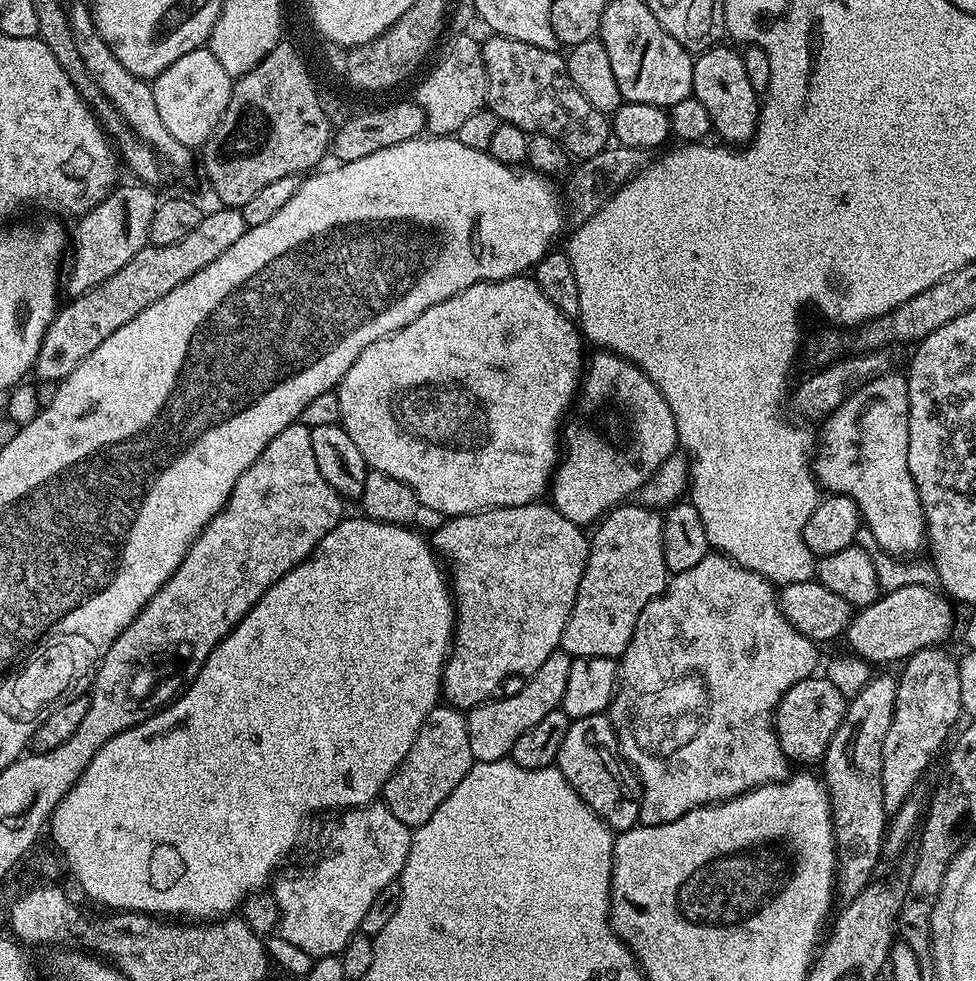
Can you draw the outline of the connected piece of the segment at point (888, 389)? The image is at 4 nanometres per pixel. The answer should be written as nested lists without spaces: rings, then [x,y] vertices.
[[[889,370],[882,376],[876,376],[857,387],[851,394],[845,396],[842,403],[828,415],[827,420],[823,421],[824,436],[819,437],[818,447],[814,452],[814,475],[816,483],[821,489],[827,490],[829,493],[838,496],[848,496],[860,508],[860,514],[863,523],[872,532],[877,540],[879,549],[883,553],[887,553],[891,557],[912,558],[917,554],[915,552],[925,551],[926,533],[928,531],[928,523],[924,521],[924,511],[922,510],[922,502],[918,498],[918,490],[912,481],[910,474],[910,466],[908,465],[908,443],[910,442],[910,434],[908,433],[908,382],[903,375],[900,376],[896,370]]]

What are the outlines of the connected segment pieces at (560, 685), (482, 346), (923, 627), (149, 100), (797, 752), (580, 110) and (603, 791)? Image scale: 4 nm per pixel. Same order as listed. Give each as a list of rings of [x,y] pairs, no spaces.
[[[554,651],[550,658],[546,658],[546,662],[542,662],[542,666],[538,666],[536,672],[521,683],[524,685],[513,696],[501,695],[479,704],[467,713],[470,754],[473,761],[494,762],[505,759],[511,753],[514,742],[518,742],[518,738],[522,738],[522,734],[526,734],[530,726],[534,726],[543,716],[550,714],[550,710],[560,707],[562,694],[566,694],[566,682],[572,661],[573,657],[567,652]]]
[[[521,274],[508,280],[487,280],[481,284],[470,286],[454,298],[446,298],[446,302],[438,302],[438,306],[430,306],[414,322],[400,328],[388,336],[378,338],[346,370],[335,389],[340,407],[340,424],[354,438],[354,446],[362,450],[362,458],[374,472],[385,472],[390,478],[398,478],[406,482],[420,499],[421,505],[432,512],[441,512],[441,517],[451,518],[465,516],[471,512],[482,512],[485,508],[513,508],[523,504],[539,501],[540,496],[549,491],[553,471],[558,463],[558,444],[556,435],[560,432],[560,419],[568,408],[568,403],[577,395],[582,383],[582,373],[586,367],[585,341],[582,332],[574,323],[573,317],[562,314],[550,298],[542,294],[535,279]]]
[[[908,585],[885,591],[879,600],[859,609],[848,626],[846,639],[857,657],[869,665],[903,662],[923,648],[943,645],[952,632],[951,601],[943,591],[926,585]]]
[[[87,3],[71,5],[68,21],[74,34],[74,46],[78,46],[78,55],[82,57],[82,62],[86,62],[86,70],[90,70],[90,78],[98,82],[102,94],[110,98],[110,102],[116,107],[122,119],[128,123],[130,130],[134,130],[134,134],[138,134],[142,142],[150,145],[167,167],[168,164],[172,168],[190,167],[193,149],[187,144],[178,142],[178,138],[174,138],[174,134],[170,134],[170,130],[162,126],[158,106],[154,106],[151,83],[143,80],[141,76],[130,74],[130,70],[126,70],[126,66],[122,66],[118,58],[114,58],[110,46],[100,37],[100,31],[92,23],[89,5]]]
[[[813,674],[802,682],[790,686],[776,707],[776,737],[780,748],[789,761],[816,760],[823,761],[828,743],[834,738],[848,708],[848,700],[841,690],[831,684],[827,678]]]
[[[495,34],[489,35],[487,38],[489,40],[485,39],[482,44],[482,58],[488,79],[486,104],[499,120],[505,124],[518,126],[523,132],[529,134],[554,138],[564,147],[564,151],[568,153],[569,157],[580,162],[592,158],[609,147],[609,117],[603,112],[594,110],[594,106],[590,106],[590,102],[586,102],[586,98],[582,98],[582,94],[578,94],[578,86],[574,86],[574,82],[570,82],[567,59],[561,53],[559,56],[559,51],[542,50],[538,46],[530,46],[530,42],[518,42],[514,38]]]
[[[607,715],[578,718],[569,723],[566,738],[562,738],[562,747],[558,750],[555,767],[559,768],[566,782],[570,782],[578,798],[582,798],[582,802],[586,802],[586,806],[590,806],[590,810],[594,810],[594,814],[598,814],[613,833],[619,834],[640,824],[642,789],[636,771],[622,767],[613,748],[615,743],[614,726]]]

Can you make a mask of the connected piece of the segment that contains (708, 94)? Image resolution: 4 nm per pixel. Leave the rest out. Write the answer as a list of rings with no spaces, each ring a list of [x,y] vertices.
[[[717,46],[699,53],[692,61],[692,95],[706,106],[710,113],[712,132],[720,135],[725,145],[743,146],[751,140],[760,121],[761,101],[758,93],[746,78],[746,66],[742,66],[742,55],[732,48]]]

